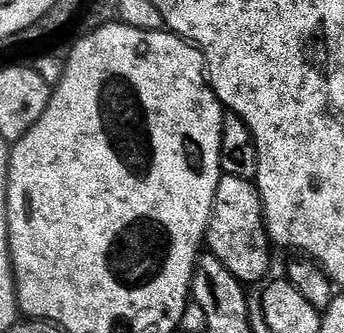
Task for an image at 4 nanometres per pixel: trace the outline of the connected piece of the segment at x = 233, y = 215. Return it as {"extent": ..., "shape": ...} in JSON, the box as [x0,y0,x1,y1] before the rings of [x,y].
{"extent":[206,175,270,285],"shape":[[[221,175],[216,183],[216,193],[212,199],[212,214],[206,225],[206,248],[217,256],[225,272],[241,285],[256,284],[268,272],[268,248],[270,241],[264,230],[264,213],[260,211],[260,197],[256,194],[255,183],[243,176]]]}

